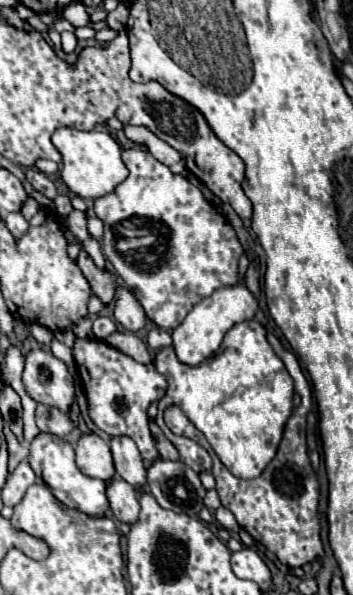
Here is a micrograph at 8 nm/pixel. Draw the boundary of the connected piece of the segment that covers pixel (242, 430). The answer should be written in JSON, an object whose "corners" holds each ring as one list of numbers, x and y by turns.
{"corners":[[242,321,234,325,216,357,206,359,198,367,178,363,172,347,162,349,154,361,156,369,166,377,168,389,158,403,156,423,172,441,172,431,166,427,162,415,174,403,208,439,220,461,234,477,254,479,276,455,285,425,292,414,294,381,284,363,274,353,266,339,266,329,256,321]]}

